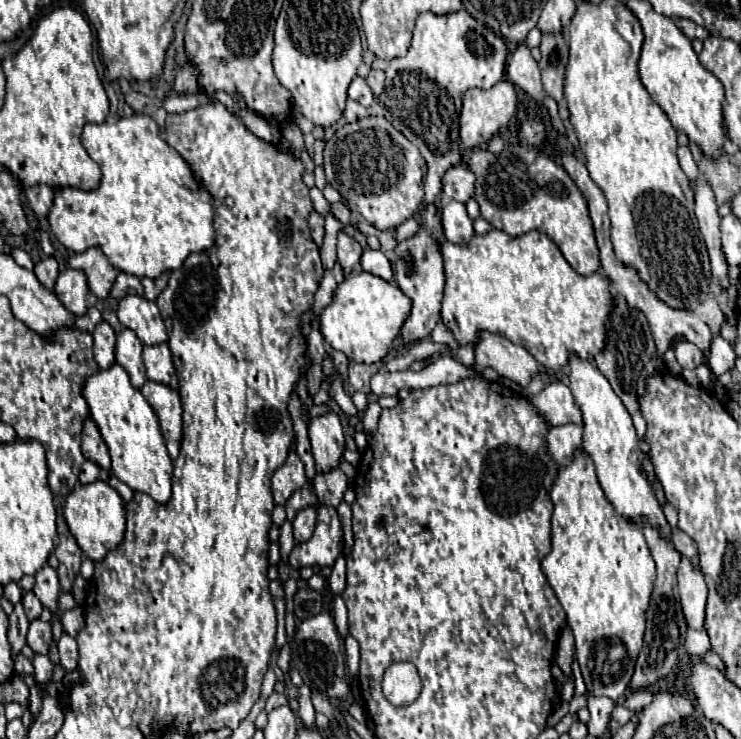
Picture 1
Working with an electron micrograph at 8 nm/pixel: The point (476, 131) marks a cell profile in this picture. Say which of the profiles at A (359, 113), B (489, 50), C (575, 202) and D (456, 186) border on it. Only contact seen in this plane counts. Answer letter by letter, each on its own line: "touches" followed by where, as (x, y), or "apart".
A: apart
B: touches (462, 105)
C: touches (474, 148)
D: apart

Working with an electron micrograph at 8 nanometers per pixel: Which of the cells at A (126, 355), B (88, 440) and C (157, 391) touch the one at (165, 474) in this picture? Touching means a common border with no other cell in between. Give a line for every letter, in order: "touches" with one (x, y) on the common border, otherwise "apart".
A: touches (127, 375)
B: touches (103, 441)
C: touches (158, 422)

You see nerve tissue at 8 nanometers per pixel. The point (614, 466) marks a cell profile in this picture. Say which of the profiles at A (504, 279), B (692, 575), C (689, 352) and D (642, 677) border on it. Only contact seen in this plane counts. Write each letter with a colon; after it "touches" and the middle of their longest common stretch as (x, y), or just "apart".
A: touches (578, 356)
B: apart
C: apart
D: touches (655, 527)

